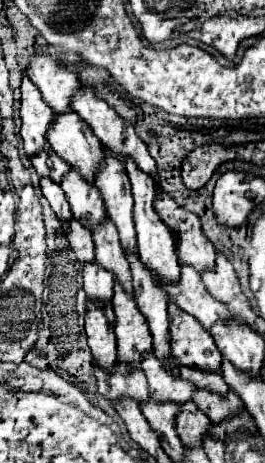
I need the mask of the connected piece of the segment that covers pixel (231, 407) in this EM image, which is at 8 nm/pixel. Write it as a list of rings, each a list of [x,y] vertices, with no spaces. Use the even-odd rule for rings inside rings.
[[[195,389],[193,401],[211,419],[211,423],[219,423],[219,419],[227,419],[227,415],[235,415],[235,411],[243,411],[243,401],[233,391],[227,391],[227,395],[217,395]]]

